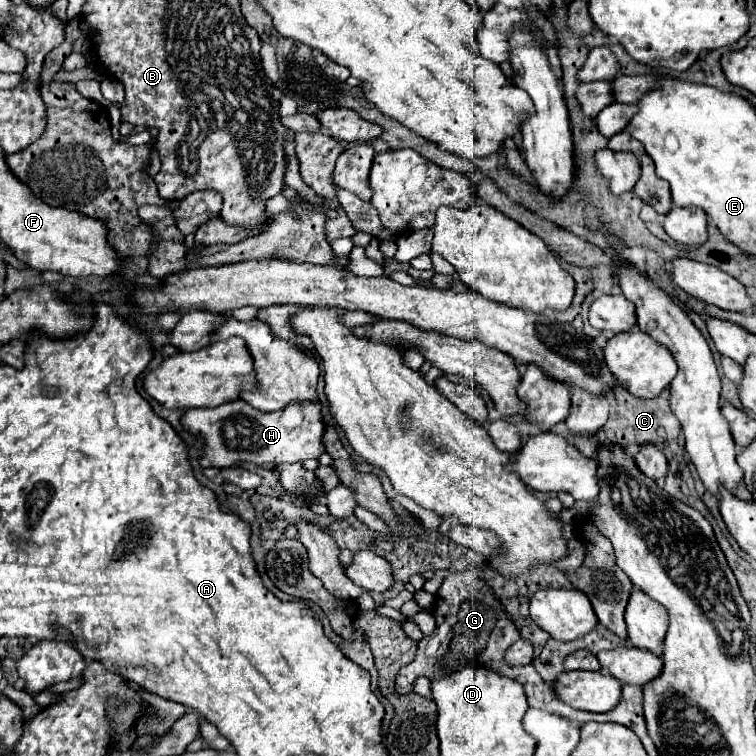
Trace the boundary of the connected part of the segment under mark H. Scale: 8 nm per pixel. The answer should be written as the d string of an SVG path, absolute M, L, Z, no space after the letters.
M241 398L227 402L217 408L191 408L185 410L181 416L181 424L189 434L201 436L203 440L203 456L199 458L201 468L231 468L239 466L241 462L253 462L257 466L277 466L277 464L293 464L293 462L303 462L307 458L317 458L323 454L323 418L319 410L319 402L291 402L283 410L275 412L259 412Z

